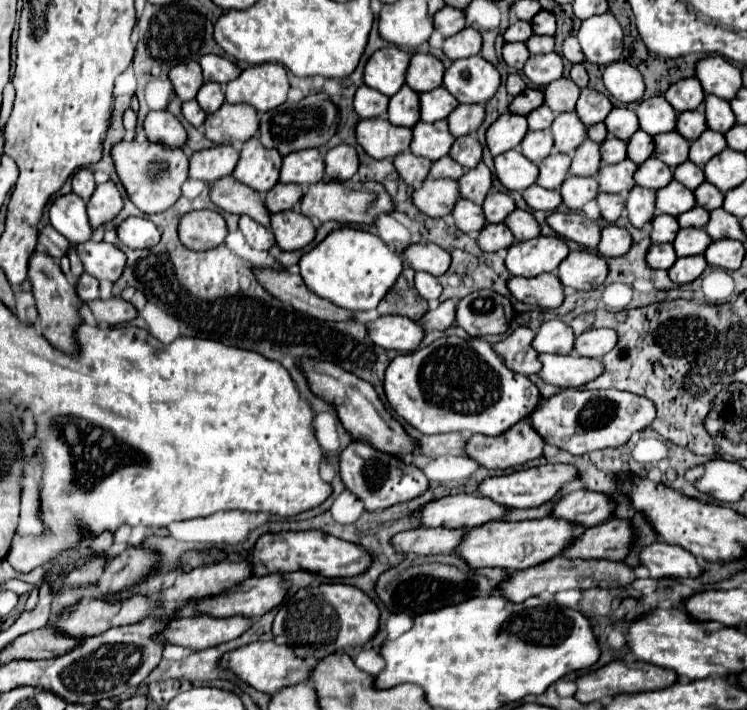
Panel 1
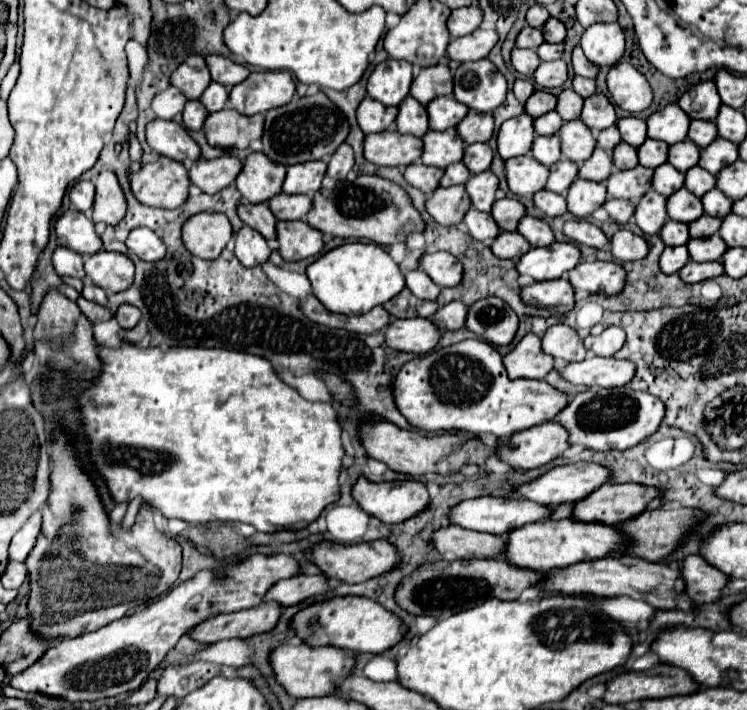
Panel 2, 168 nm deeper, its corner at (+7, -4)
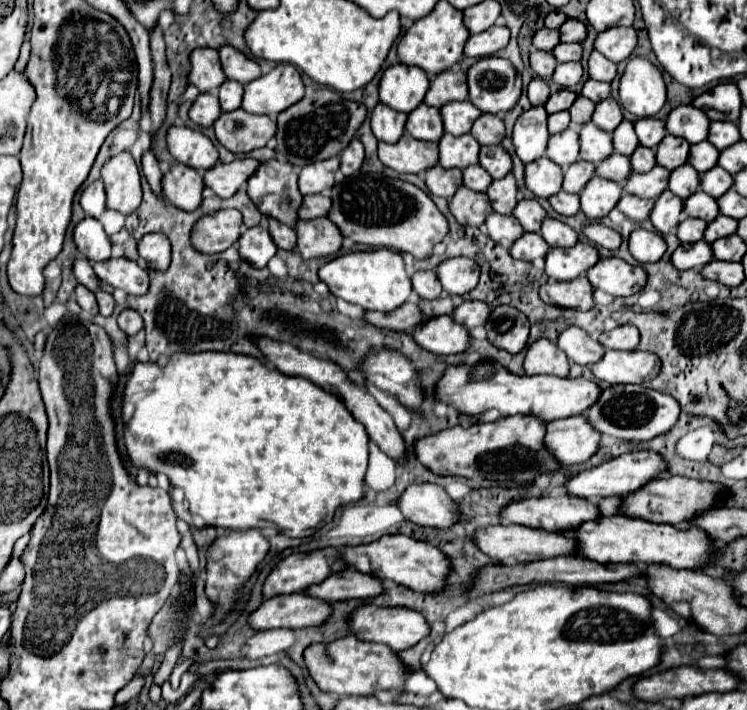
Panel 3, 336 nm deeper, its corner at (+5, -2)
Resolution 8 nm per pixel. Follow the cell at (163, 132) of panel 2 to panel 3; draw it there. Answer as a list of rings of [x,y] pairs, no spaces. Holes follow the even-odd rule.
[[[171,127],[167,133],[167,145],[171,155],[193,169],[211,169],[219,163],[219,153],[213,141],[201,131],[193,131],[189,127]]]

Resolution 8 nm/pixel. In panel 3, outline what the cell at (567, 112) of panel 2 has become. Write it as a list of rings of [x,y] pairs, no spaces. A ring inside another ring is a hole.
[[[577,97],[575,105],[569,109],[571,121],[573,121],[575,125],[583,125],[583,123],[591,121],[593,111],[595,111],[595,103],[593,103],[593,101],[587,101],[587,97]]]

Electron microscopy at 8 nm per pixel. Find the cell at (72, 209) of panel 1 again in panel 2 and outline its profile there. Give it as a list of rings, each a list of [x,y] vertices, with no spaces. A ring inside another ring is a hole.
[[[65,211],[55,219],[55,233],[61,247],[81,255],[93,255],[101,249],[101,239],[93,229],[93,221],[81,211]]]

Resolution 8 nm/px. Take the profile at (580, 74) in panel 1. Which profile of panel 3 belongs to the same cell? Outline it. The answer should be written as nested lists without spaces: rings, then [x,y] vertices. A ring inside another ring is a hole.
[[[589,79],[585,85],[583,85],[583,91],[581,95],[591,99],[593,103],[599,103],[603,99],[607,99],[611,93],[611,85],[609,83],[601,83],[601,81],[595,81],[595,79]]]

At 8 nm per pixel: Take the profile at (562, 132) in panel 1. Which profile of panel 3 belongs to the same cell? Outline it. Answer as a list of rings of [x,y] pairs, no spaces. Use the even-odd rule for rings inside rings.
[[[591,121],[581,127],[581,159],[591,163],[601,163],[613,153],[613,137],[593,125]]]

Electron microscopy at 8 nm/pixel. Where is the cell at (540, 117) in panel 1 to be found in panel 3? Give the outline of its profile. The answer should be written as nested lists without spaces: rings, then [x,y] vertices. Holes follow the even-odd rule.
[[[559,111],[559,113],[549,115],[549,133],[551,135],[561,133],[567,127],[569,127],[569,111]]]

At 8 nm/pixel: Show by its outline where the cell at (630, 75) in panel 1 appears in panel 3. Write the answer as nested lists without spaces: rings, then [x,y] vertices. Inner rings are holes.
[[[643,57],[627,63],[619,83],[619,103],[637,117],[653,117],[667,99],[667,85],[659,67]]]

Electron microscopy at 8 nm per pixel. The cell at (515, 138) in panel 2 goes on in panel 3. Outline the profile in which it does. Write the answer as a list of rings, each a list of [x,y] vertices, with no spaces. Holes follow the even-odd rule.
[[[531,107],[513,127],[513,145],[523,163],[531,163],[545,155],[549,141],[545,107]]]

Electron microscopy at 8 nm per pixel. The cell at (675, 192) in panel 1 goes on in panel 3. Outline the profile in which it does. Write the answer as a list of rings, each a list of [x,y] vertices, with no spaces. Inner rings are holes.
[[[699,189],[689,199],[685,199],[685,209],[683,211],[689,217],[697,217],[697,219],[703,219],[703,221],[709,223],[719,215],[719,205],[711,195],[707,195],[705,191]]]

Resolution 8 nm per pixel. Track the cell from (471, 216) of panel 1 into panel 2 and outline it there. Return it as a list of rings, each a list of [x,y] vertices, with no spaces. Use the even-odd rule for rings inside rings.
[[[473,207],[465,213],[463,223],[467,225],[469,235],[471,235],[473,239],[481,241],[481,243],[493,239],[493,235],[499,233],[499,229],[497,229],[497,225],[493,223],[493,217],[491,217],[489,213],[481,213],[481,211],[473,209]]]

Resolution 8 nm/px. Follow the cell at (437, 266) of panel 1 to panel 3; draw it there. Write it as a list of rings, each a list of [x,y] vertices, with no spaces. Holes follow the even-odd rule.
[[[453,257],[437,267],[437,277],[449,295],[467,295],[479,283],[479,265],[467,257]]]

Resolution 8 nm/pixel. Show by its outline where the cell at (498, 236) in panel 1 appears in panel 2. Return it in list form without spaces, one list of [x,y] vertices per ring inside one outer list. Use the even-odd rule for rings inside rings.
[[[501,231],[491,243],[491,251],[501,259],[517,259],[525,251],[529,251],[529,243],[525,243],[525,239],[521,239],[521,235],[517,233]]]

